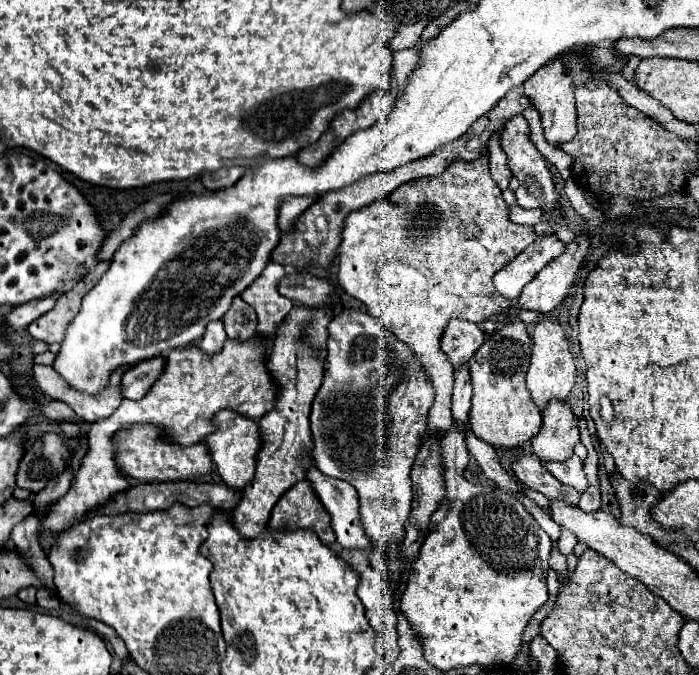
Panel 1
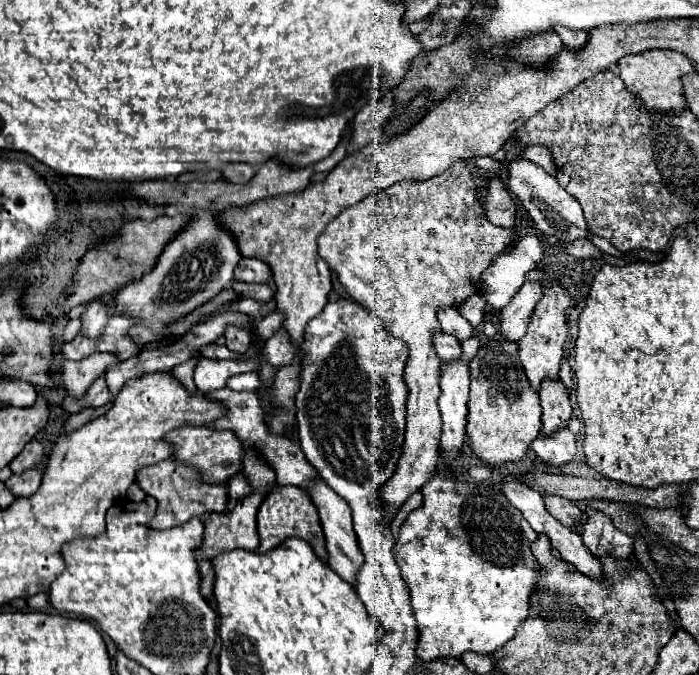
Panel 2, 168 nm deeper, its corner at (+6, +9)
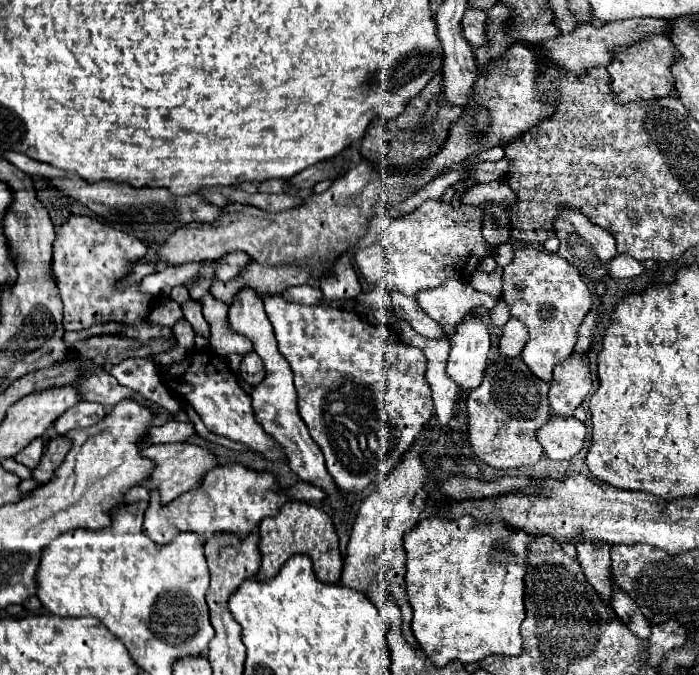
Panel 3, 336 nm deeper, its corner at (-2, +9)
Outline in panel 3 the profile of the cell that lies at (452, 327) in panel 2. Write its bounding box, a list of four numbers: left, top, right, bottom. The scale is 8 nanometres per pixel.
[416,279,496,325]

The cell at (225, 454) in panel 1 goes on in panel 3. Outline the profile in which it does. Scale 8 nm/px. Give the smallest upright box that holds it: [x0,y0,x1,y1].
[142,443,218,505]

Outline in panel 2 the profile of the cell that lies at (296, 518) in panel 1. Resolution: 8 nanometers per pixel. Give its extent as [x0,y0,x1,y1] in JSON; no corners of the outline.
[258,485,326,561]

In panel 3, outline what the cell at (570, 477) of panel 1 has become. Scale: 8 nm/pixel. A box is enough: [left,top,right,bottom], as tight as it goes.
[536,415,586,461]

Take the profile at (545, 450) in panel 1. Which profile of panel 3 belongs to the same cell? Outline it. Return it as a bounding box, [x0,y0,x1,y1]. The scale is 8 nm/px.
[548,355,590,417]

